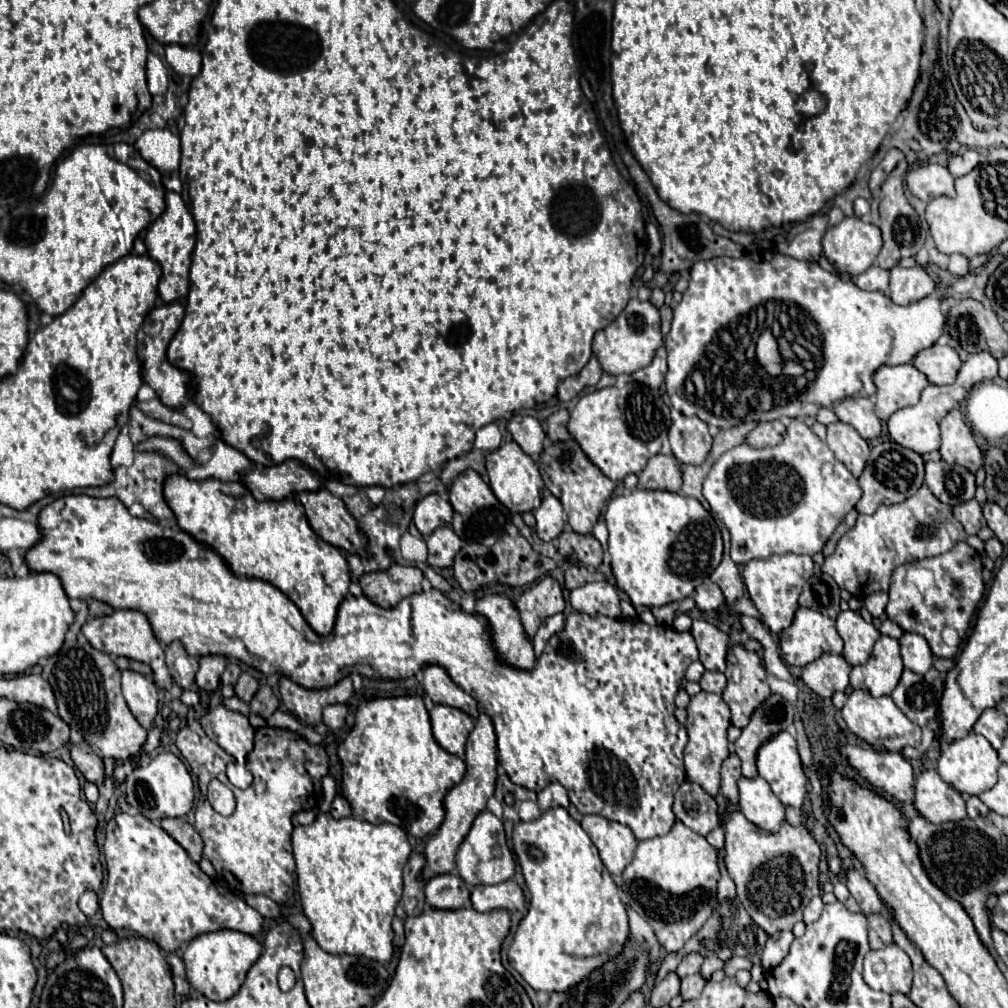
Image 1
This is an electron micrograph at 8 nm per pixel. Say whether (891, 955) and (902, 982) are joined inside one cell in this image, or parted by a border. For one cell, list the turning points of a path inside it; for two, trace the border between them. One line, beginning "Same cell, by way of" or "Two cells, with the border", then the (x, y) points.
Same cell, by way of (900, 957)

